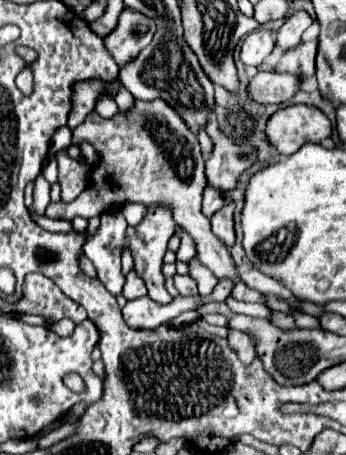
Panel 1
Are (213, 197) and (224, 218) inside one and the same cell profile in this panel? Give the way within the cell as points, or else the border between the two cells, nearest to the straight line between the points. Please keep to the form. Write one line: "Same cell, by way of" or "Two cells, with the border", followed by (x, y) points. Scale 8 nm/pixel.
Two cells, with the border (210, 218), (218, 210), (220, 210), (222, 206), (225, 206), (228, 203), (228, 200), (230, 200)

